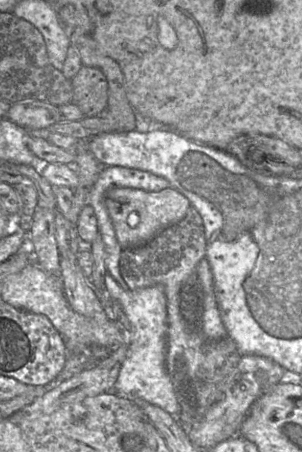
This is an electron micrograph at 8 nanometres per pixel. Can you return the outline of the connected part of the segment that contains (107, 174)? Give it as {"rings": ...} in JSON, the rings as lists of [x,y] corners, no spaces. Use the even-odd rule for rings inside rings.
{"rings":[[[110,166],[110,167],[104,167],[102,169],[96,183],[90,188],[90,203],[89,204],[94,209],[94,213],[98,222],[99,234],[101,235],[104,241],[105,250],[106,250],[105,264],[106,264],[107,272],[124,290],[128,290],[119,269],[119,261],[120,261],[120,256],[123,249],[121,248],[118,242],[113,223],[111,221],[111,218],[108,214],[108,211],[105,205],[105,196],[107,191],[116,187],[141,189],[144,191],[157,192],[163,189],[172,188],[172,186],[166,179],[147,171],[142,171],[142,170],[132,169],[132,168],[124,168],[121,166]]]}

